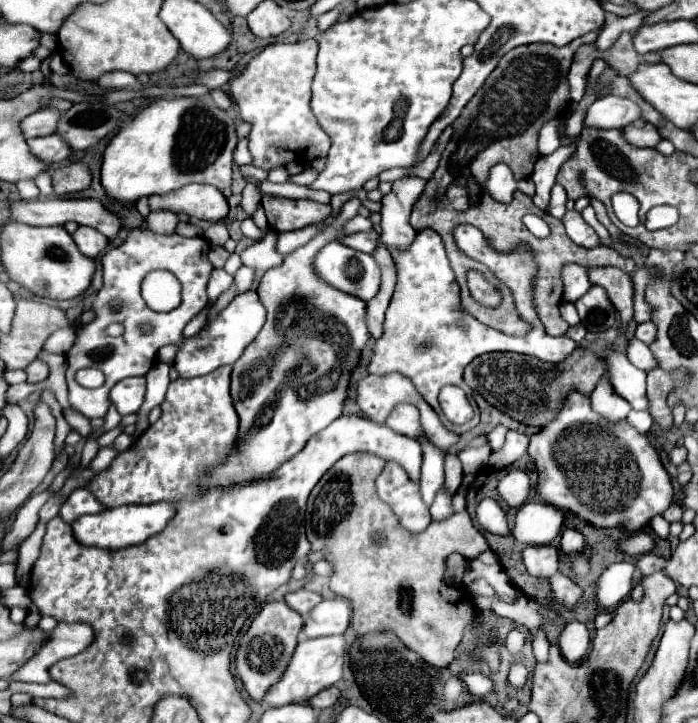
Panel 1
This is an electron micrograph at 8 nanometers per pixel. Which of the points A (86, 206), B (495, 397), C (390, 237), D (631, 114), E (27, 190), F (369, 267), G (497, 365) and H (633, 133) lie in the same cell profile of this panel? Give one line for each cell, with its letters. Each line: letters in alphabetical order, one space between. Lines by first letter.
A
B G
C
D
E
F
H

